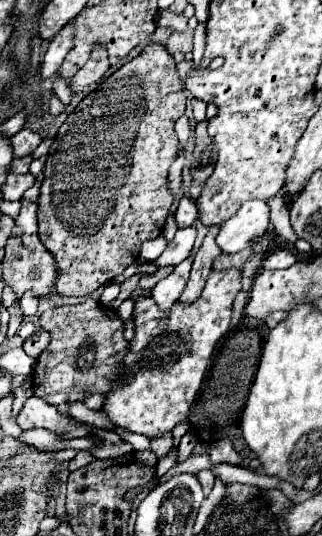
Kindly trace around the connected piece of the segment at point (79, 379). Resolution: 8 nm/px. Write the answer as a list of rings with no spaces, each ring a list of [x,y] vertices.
[[[88,297],[78,305],[62,305],[48,309],[40,315],[40,327],[50,333],[50,345],[40,353],[34,365],[34,391],[40,391],[40,399],[50,405],[60,405],[60,413],[66,413],[70,401],[82,401],[86,393],[106,393],[112,381],[122,373],[122,359],[128,347],[128,341],[122,337],[124,323],[118,319],[116,311]]]

